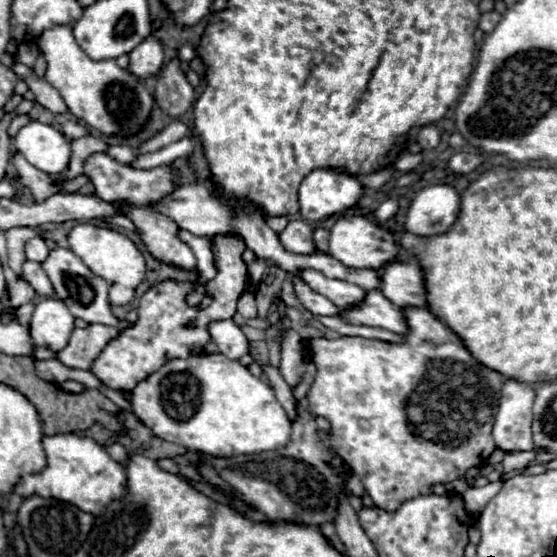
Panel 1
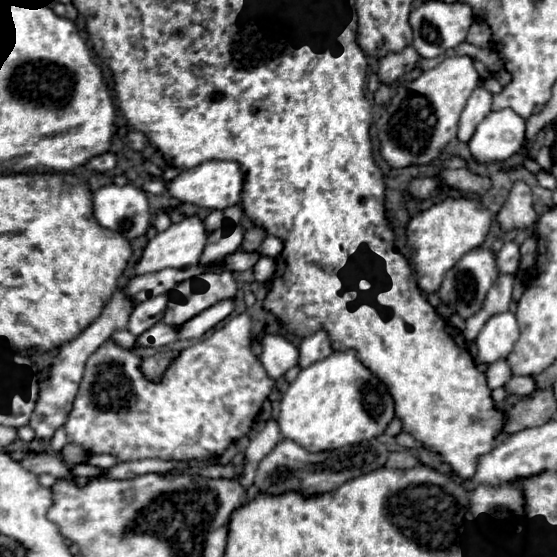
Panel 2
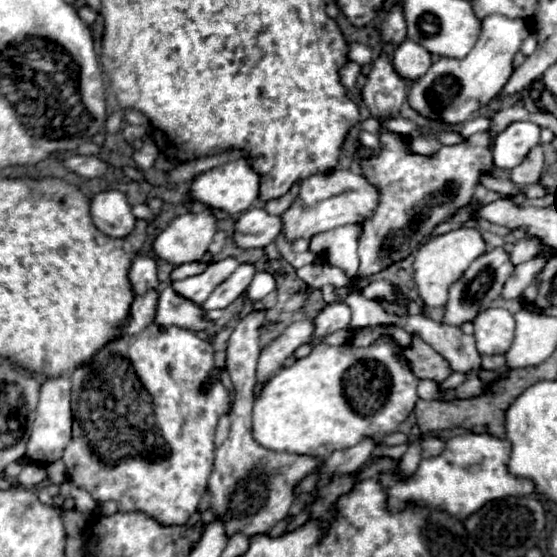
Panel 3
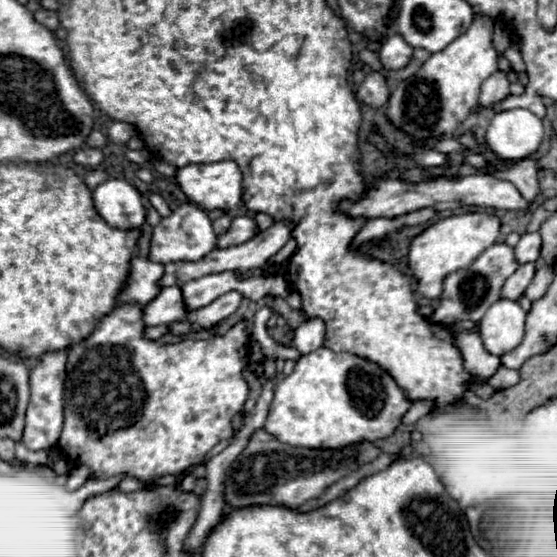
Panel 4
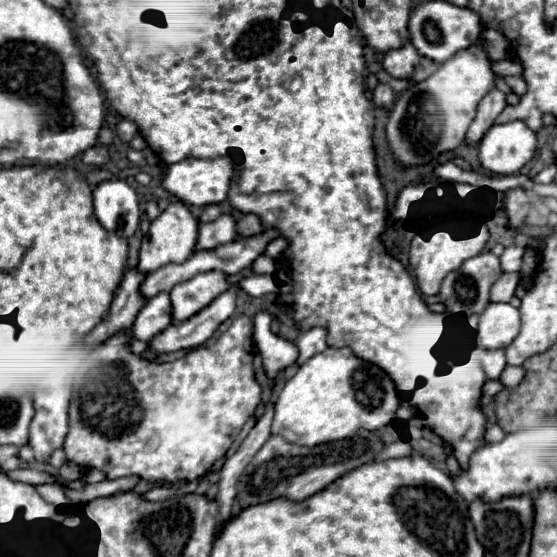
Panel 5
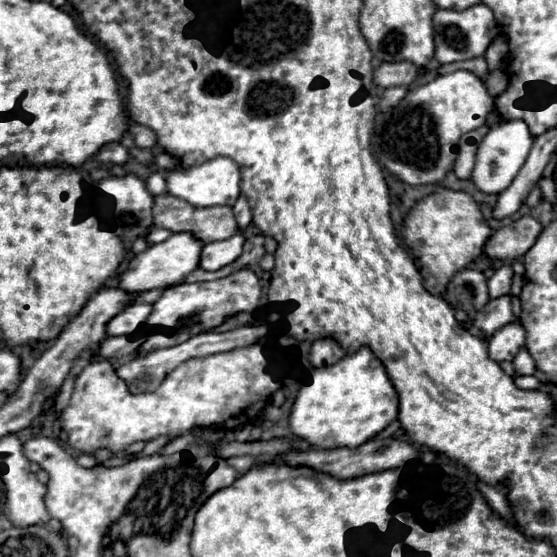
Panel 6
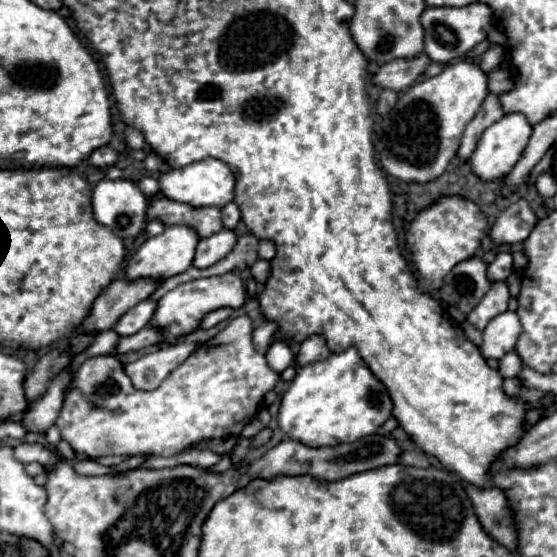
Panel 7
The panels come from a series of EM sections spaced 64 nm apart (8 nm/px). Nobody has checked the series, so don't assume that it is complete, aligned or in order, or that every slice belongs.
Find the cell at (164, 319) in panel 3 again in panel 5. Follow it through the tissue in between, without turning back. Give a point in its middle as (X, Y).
(156, 315)

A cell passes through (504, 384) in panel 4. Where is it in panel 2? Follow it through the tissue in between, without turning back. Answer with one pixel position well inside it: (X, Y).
(519, 386)

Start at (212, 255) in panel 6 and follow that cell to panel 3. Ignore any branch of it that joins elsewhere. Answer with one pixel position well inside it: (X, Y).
(256, 230)

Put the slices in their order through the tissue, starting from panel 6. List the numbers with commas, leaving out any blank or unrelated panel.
6, 7, 2, 5, 4, 1, 3

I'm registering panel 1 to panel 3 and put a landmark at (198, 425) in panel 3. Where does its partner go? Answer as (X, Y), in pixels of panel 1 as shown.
(353, 423)

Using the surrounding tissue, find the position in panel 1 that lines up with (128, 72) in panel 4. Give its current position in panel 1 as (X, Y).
(420, 77)

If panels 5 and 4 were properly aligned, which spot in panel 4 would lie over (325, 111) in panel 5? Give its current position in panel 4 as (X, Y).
(314, 109)

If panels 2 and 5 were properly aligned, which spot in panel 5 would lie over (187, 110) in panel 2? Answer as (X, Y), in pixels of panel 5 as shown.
(180, 106)

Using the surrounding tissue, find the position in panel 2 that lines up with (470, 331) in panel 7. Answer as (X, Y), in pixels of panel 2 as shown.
(467, 335)

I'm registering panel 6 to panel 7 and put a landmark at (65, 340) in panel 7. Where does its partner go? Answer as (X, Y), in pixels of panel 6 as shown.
(62, 341)

